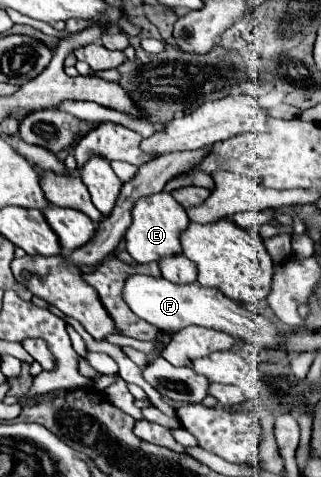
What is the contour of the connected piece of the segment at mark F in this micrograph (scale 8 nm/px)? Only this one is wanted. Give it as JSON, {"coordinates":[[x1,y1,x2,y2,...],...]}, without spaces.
{"coordinates":[[132,274,124,280,124,290,122,290,124,302,128,308,146,320,148,324,156,326,160,332,166,334,176,334,186,326,200,324,216,330,224,330,244,342,254,344,256,348,272,348,278,342,280,330,272,324,272,320,254,314,234,300,226,298,218,288,202,288,196,282,190,284,174,284,162,276,146,276,146,274]]}

